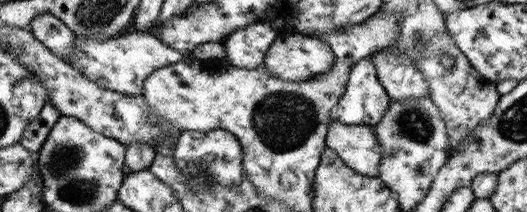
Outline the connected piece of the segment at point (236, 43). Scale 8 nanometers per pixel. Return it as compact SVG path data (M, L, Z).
M252 20L247 27L231 33L222 45L226 50L224 62L235 68L258 69L277 38L278 32L271 25Z

